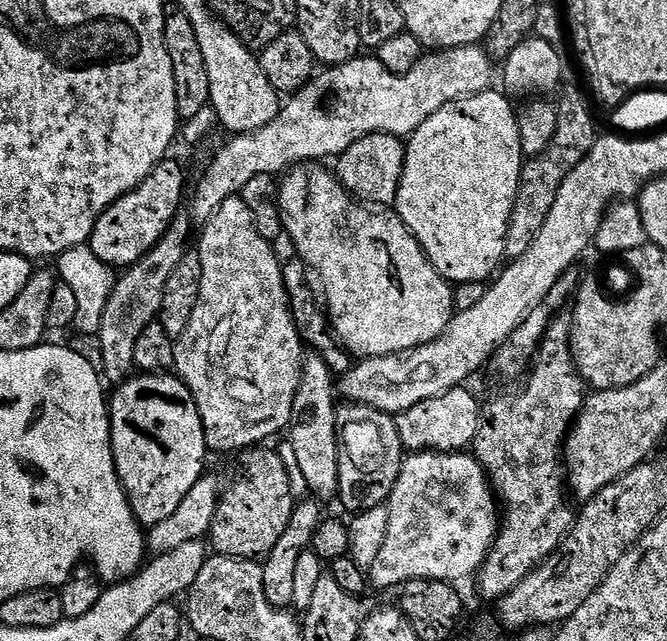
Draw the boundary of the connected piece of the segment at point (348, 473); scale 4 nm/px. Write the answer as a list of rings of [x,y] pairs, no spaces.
[[[368,414],[365,420],[348,420],[345,424],[343,421],[338,428],[338,443],[338,504],[341,504],[348,514],[385,507],[394,490],[394,482],[398,482],[400,466],[406,460],[406,449],[400,440],[395,419],[388,414]]]

